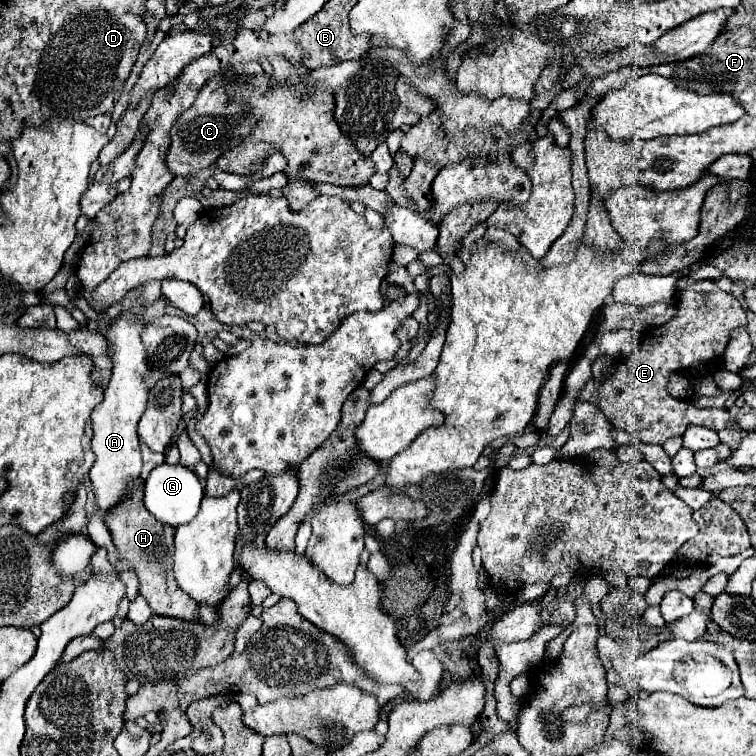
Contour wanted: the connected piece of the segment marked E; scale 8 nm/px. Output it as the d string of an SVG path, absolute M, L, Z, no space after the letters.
M698 280L690 286L686 286L686 288L676 292L676 314L674 314L674 318L668 320L666 324L658 326L658 328L648 328L642 334L642 342L640 342L638 350L630 358L622 358L614 364L614 368L610 370L610 376L602 380L600 388L590 398L590 402L594 406L600 406L600 410L604 412L604 416L608 418L608 422L614 428L626 430L628 434L640 438L644 444L664 444L672 436L682 436L690 424L708 426L708 428L718 432L718 430L730 426L728 410L726 408L698 408L692 404L692 400L674 398L668 390L670 376L674 372L680 372L680 370L698 370L698 368L702 368L706 372L714 370L722 362L730 332L740 328L740 326L746 326L746 324L748 324L746 310L738 302L738 298L720 290L714 280Z

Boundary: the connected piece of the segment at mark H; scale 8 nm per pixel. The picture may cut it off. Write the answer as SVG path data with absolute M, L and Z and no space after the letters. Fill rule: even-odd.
M142 484L132 492L132 496L120 502L108 512L108 530L114 538L114 546L124 560L130 562L132 570L140 580L140 594L148 600L150 608L158 616L172 616L186 622L198 620L198 604L192 602L178 586L172 576L172 556L174 556L174 528L158 522L142 504Z

